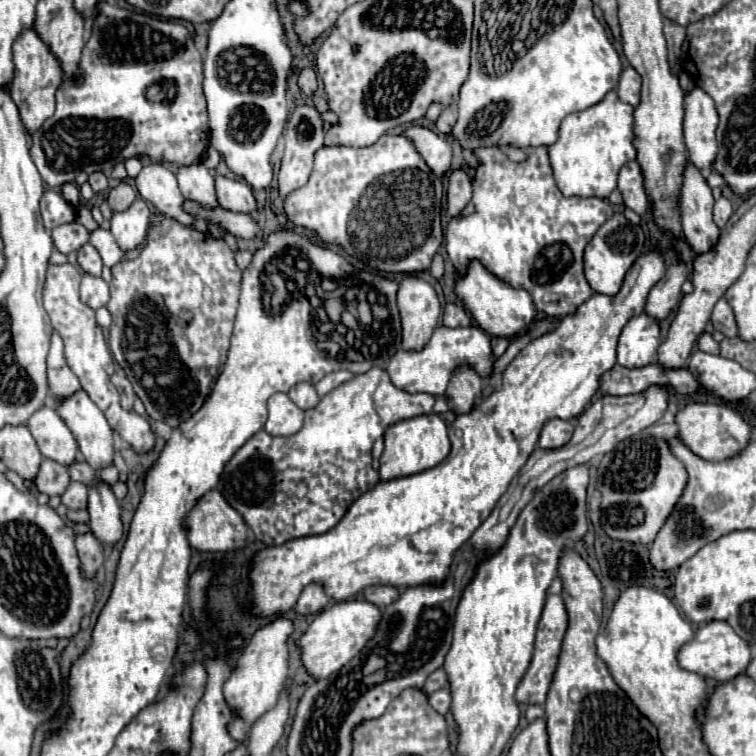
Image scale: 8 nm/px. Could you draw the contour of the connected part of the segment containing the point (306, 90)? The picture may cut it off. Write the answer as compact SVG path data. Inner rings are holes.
M306 67L306 69L300 71L300 75L298 75L298 87L300 87L300 91L302 91L304 95L312 95L312 93L316 91L318 81L316 81L316 73L314 73L314 69Z

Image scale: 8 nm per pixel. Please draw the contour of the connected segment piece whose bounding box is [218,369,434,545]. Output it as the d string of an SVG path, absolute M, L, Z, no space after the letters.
M370 369L362 375L354 375L350 381L324 395L314 409L306 411L304 425L298 433L290 437L272 437L262 429L250 437L226 463L218 481L218 491L244 517L254 537L264 545L282 545L296 537L326 533L344 517L348 507L362 493L370 491L380 481L378 471L370 465L374 441L398 421L432 413L432 405L434 397L426 393L402 393L402 389L390 385L384 369Z

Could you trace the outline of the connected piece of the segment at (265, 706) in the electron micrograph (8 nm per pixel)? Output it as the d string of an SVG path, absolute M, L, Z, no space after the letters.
M276 617L262 629L254 633L250 643L244 647L244 651L238 655L236 665L232 669L232 675L224 683L222 691L226 697L226 703L234 715L234 719L228 723L228 733L238 743L248 741L248 733L252 725L268 713L276 703L280 693L284 691L284 681L288 675L288 635L294 631L294 623L286 617Z

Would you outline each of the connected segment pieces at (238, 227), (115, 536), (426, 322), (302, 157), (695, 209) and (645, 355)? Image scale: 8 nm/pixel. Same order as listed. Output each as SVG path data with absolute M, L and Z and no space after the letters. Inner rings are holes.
M190 199L184 201L184 211L194 215L194 217L200 217L208 223L220 225L222 229L226 229L234 237L252 239L260 231L258 221L250 213L234 213L234 211L224 209L224 207L204 207L204 205L200 205L196 201L190 201Z
M98 479L88 489L88 513L90 513L90 531L104 545L114 545L122 537L118 499L114 497L112 487L102 479Z
M406 277L398 289L402 349L422 351L439 324L442 307L436 291L420 277Z
M308 105L294 107L294 111L292 111L288 123L286 123L284 139L286 139L286 147L284 147L282 165L280 165L280 171L278 171L278 191L280 191L282 199L286 199L292 191L296 191L296 189L300 189L308 183L308 177L312 173L314 153L324 145L322 119L320 119L320 113L316 111L316 107L308 107Z
M688 161L680 189L680 215L684 237L696 253L706 253L718 241L720 229L712 221L712 207L712 189L700 169Z
M646 313L632 317L618 343L618 365L636 369L654 363L660 345L660 327Z

